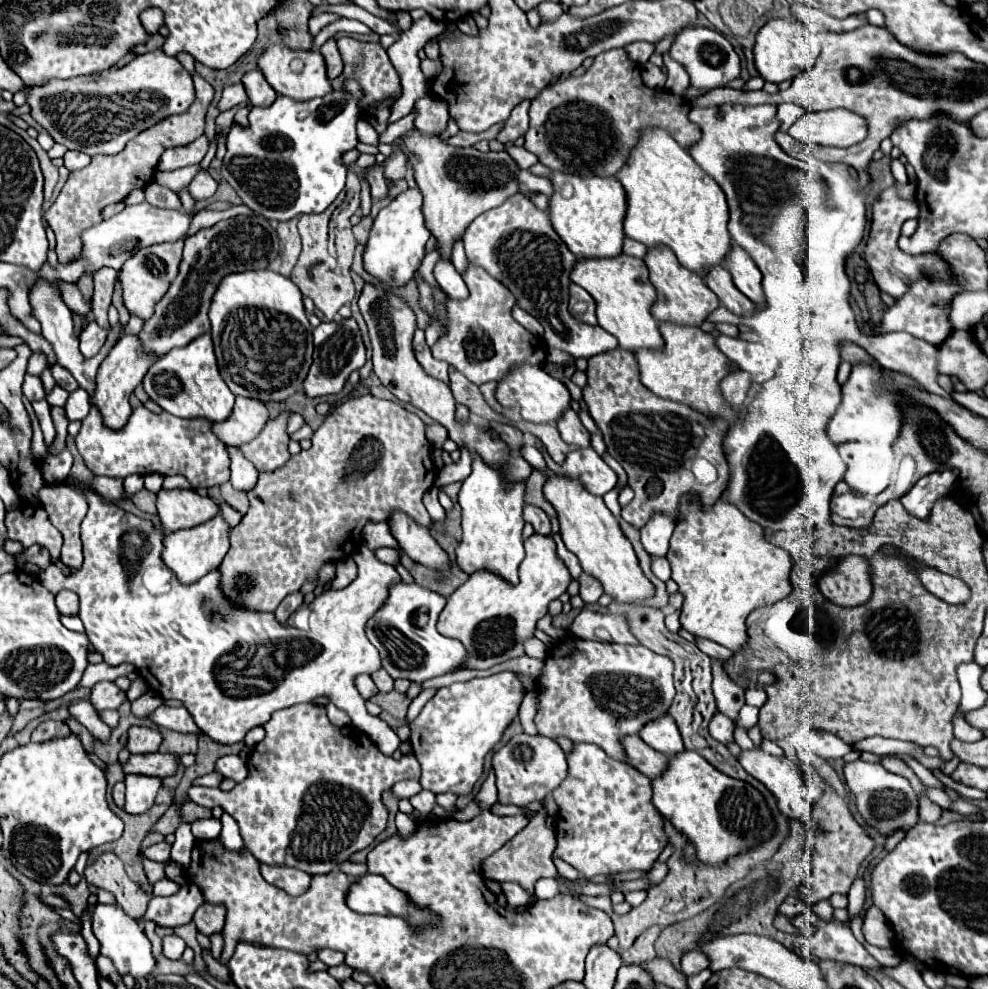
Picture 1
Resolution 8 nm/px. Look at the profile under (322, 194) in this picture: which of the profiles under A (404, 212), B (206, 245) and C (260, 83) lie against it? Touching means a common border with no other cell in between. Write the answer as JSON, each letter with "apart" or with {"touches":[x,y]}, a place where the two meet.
{"A":"apart","B":{"touches":[265,217]},"C":{"touches":[268,105]}}

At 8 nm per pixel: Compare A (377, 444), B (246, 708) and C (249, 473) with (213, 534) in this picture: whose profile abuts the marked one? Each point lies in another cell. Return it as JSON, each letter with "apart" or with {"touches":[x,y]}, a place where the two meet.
{"A":{"touches":[227,550]},"B":{"touches":[162,548]},"C":"apart"}

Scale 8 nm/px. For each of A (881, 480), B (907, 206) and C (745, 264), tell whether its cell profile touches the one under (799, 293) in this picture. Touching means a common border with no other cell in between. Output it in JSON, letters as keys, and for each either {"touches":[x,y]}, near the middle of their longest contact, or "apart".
{"A":{"touches":[843,461]},"B":{"touches":[869,227]},"C":{"touches":[756,266]}}

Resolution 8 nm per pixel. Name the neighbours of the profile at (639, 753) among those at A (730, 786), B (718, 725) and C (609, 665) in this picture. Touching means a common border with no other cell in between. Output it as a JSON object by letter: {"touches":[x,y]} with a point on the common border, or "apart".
{"A":{"touches":[664,771]},"B":"apart","C":{"touches":[625,748]}}

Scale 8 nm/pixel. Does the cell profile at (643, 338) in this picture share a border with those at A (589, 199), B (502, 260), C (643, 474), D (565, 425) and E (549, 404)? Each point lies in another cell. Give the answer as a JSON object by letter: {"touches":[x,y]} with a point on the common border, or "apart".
{"A":{"touches":[601,258]},"B":{"touches":[609,332]},"C":{"touches":[625,348]},"D":"apart","E":"apart"}

